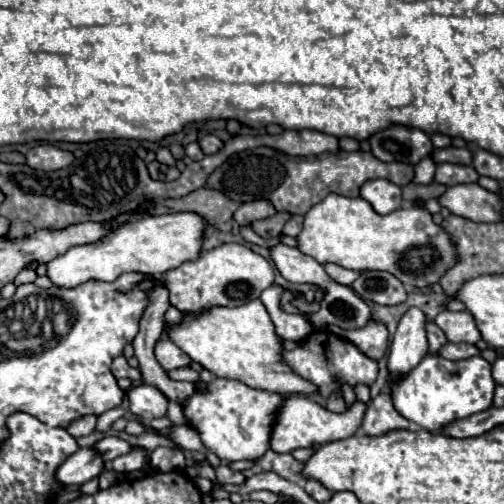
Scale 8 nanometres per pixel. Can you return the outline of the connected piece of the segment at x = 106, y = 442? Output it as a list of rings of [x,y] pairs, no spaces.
[[[104,437],[104,439],[96,441],[96,443],[92,445],[92,449],[98,451],[100,457],[108,463],[108,461],[112,461],[112,459],[118,457],[118,455],[128,453],[128,451],[132,449],[132,445],[128,445],[128,443],[122,441],[120,437]]]

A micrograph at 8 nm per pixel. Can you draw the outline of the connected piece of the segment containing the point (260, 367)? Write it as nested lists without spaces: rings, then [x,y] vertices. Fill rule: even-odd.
[[[260,299],[240,305],[236,309],[208,309],[200,317],[182,317],[178,309],[168,309],[166,321],[170,327],[170,339],[176,343],[192,361],[216,377],[236,379],[248,387],[278,393],[278,395],[314,395],[318,387],[308,379],[300,377],[284,361],[284,341],[278,337],[276,327]]]

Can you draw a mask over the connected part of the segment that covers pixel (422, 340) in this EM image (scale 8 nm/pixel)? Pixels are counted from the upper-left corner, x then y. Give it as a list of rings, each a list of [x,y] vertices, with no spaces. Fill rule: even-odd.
[[[410,307],[400,319],[392,339],[392,349],[388,357],[388,369],[392,373],[392,379],[416,367],[426,357],[426,353],[426,317],[418,307]]]

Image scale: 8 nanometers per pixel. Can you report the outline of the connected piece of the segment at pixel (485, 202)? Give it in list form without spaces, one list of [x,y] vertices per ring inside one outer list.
[[[478,183],[454,185],[442,197],[440,205],[448,207],[454,215],[478,223],[502,221],[502,197],[482,189]]]

